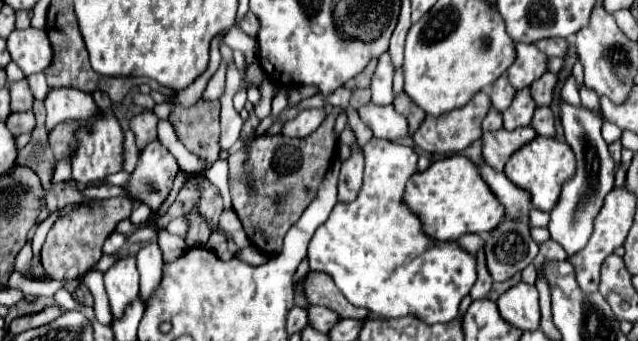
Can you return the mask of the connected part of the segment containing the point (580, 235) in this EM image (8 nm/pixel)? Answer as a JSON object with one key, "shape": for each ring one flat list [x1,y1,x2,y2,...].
{"shape":[[559,99,559,119,563,125,565,141,571,145,575,157,577,157,577,173,567,185,563,187,563,197,559,199,559,205,551,211,551,239,563,245,563,249,571,255,583,249,587,245,595,213,599,213,605,195,613,189,613,177,615,177,615,161,611,159,607,151,607,143,601,137,601,125,603,117,599,111,587,109,585,105,571,105,563,99]]}

